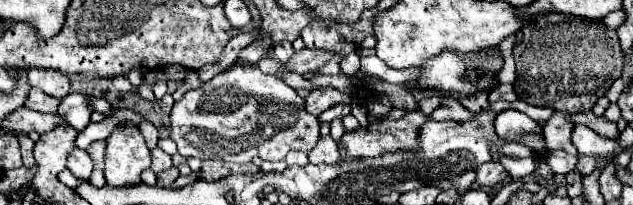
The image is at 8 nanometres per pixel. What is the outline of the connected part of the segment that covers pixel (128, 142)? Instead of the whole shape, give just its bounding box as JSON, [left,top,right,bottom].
[105,123,151,187]

